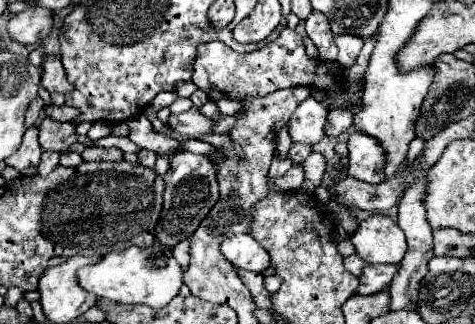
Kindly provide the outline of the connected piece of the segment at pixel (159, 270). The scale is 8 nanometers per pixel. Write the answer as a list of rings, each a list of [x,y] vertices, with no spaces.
[[[154,242],[150,248],[130,246],[122,252],[106,254],[98,264],[78,270],[78,282],[98,298],[120,304],[146,304],[150,308],[164,308],[182,286],[182,266],[176,262],[170,248]]]

